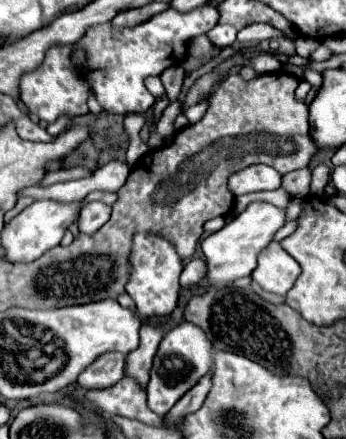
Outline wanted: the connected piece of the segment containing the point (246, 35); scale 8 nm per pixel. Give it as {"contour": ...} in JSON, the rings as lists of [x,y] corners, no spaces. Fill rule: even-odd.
{"contour":[[[254,23],[244,27],[238,33],[238,41],[240,43],[248,43],[248,41],[264,41],[264,39],[276,39],[276,37],[284,37],[280,31],[276,31],[274,27],[266,25],[266,23]]]}

